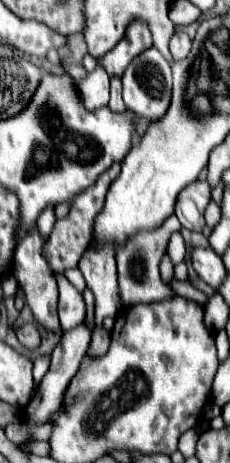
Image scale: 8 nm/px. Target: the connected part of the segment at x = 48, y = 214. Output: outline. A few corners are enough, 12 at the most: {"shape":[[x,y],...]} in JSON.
{"shape":[[55,206],[43,210],[37,220],[45,236],[55,224]]}

